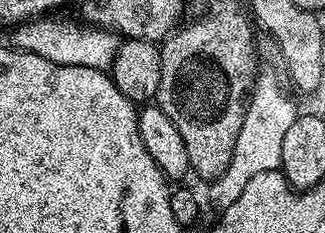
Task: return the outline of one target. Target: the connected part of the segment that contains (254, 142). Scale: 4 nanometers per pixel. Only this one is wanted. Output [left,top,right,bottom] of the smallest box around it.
[208,66,298,213]

